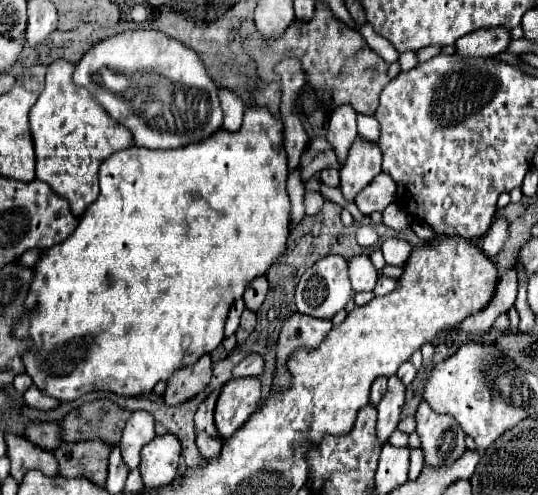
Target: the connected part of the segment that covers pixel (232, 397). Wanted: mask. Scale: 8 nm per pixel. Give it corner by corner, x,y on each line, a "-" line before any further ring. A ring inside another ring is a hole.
231,378
215,408
215,426
221,438
231,438
261,404
261,382
259,378

